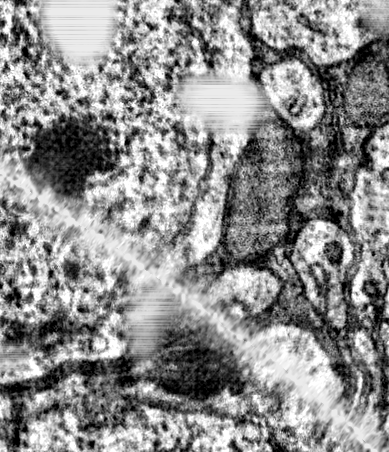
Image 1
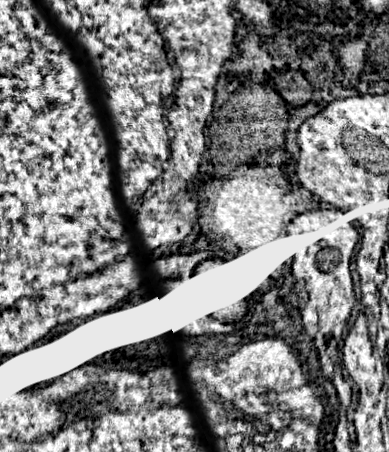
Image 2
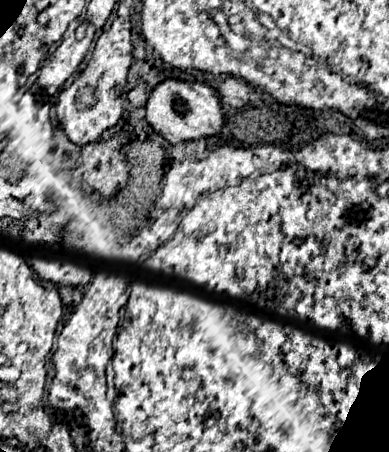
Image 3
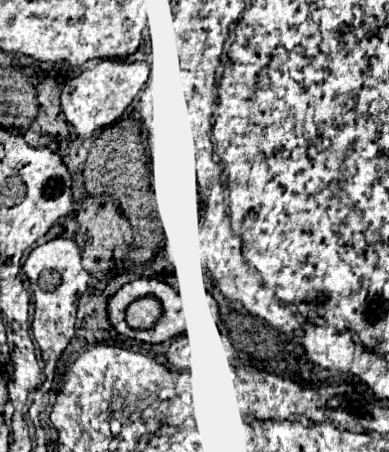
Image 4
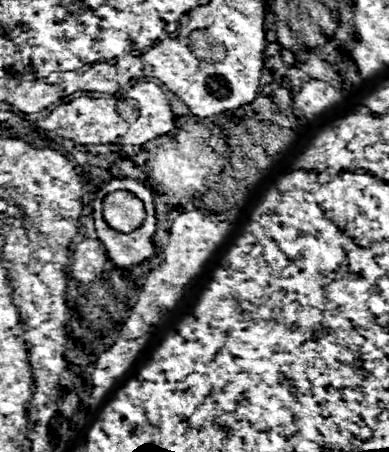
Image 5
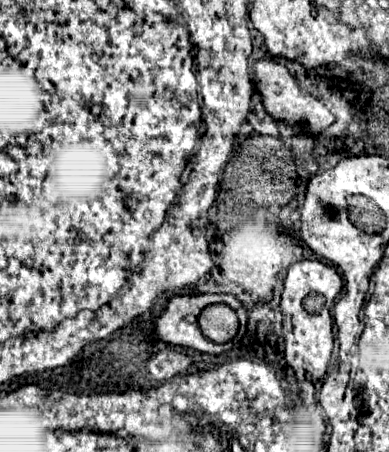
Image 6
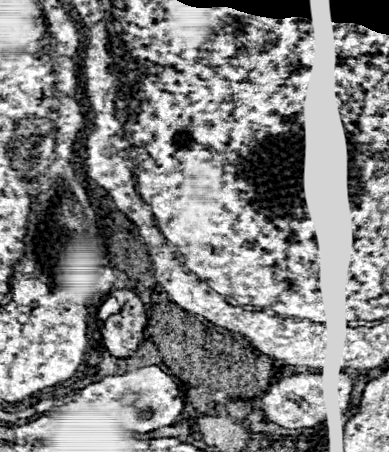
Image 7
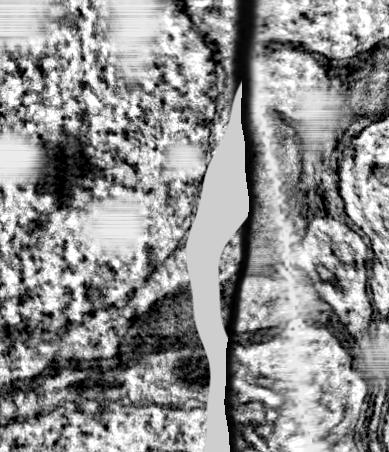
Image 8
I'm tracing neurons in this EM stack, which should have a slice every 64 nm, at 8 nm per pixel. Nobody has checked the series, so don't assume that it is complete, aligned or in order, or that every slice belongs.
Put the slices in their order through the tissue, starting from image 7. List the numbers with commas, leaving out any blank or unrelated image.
7, 1, 8, 3, 4, 5, 6, 2

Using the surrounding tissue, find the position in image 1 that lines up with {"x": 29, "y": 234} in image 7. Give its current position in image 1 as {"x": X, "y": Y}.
{"x": 193, "y": 406}

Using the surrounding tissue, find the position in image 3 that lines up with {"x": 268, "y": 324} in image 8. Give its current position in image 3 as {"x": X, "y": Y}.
{"x": 178, "y": 80}

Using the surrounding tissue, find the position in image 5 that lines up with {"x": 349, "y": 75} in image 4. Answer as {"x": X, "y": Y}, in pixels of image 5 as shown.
{"x": 352, "y": 303}

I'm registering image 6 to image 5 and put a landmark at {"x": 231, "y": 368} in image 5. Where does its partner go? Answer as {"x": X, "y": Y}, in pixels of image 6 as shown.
{"x": 21, "y": 203}

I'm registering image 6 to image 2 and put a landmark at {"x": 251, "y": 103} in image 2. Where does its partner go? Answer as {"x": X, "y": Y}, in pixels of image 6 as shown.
{"x": 260, "y": 153}

